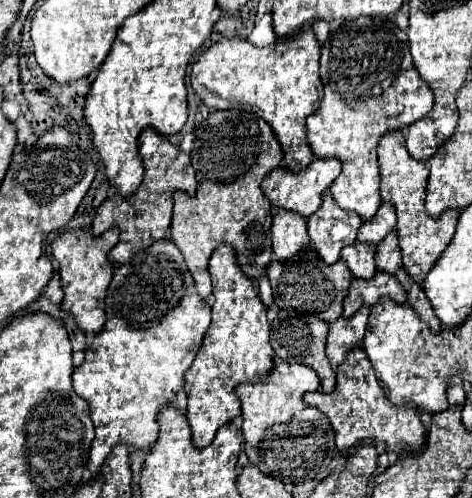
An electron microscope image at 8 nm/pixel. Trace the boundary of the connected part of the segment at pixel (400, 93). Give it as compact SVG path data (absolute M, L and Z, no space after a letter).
M373 16L373 18L357 18L357 20L349 20L349 24L333 24L331 32L329 32L329 38L327 42L323 44L321 48L321 80L323 80L323 86L325 86L325 94L323 94L323 100L319 104L319 108L313 112L313 116L309 116L307 120L307 138L309 138L309 146L313 150L315 156L337 156L343 164L343 170L341 174L333 180L331 184L331 194L333 198L337 200L337 204L345 210L355 210L363 220L371 220L381 204L381 196L379 196L379 168L377 168L377 142L379 138L389 132L389 130L399 130L399 128L407 128L409 124L417 122L419 118L423 118L431 108L433 108L433 92L431 88L421 80L419 72L413 68L413 60L411 60L411 52L409 52L409 40L407 40L407 34L395 24L395 18L393 16Z

